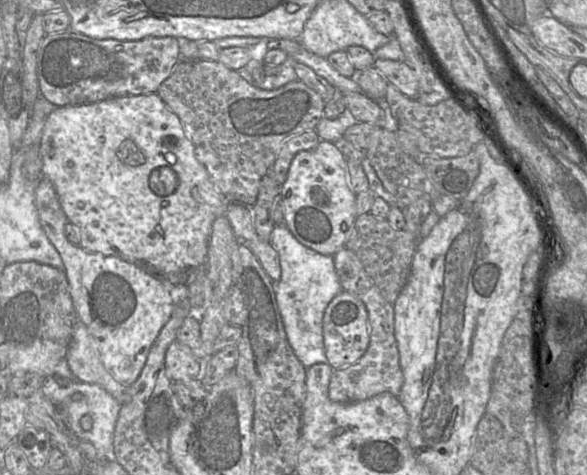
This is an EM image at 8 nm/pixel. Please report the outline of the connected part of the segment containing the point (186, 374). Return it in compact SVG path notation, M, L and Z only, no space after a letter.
M174 341L165 354L165 372L171 381L182 379L199 379L203 361L198 359L191 349Z

